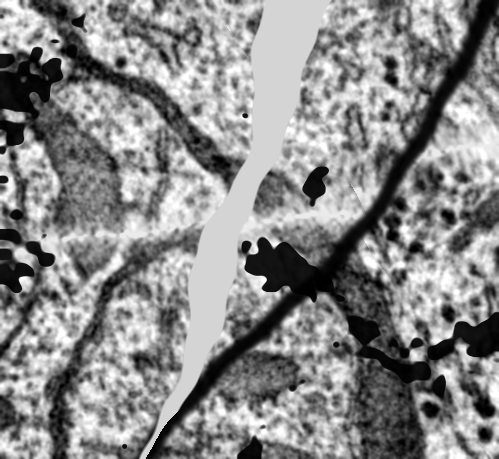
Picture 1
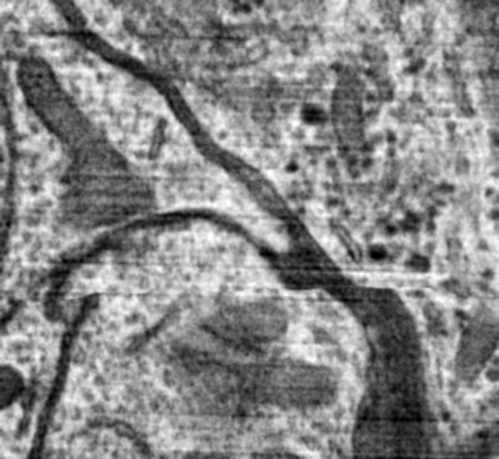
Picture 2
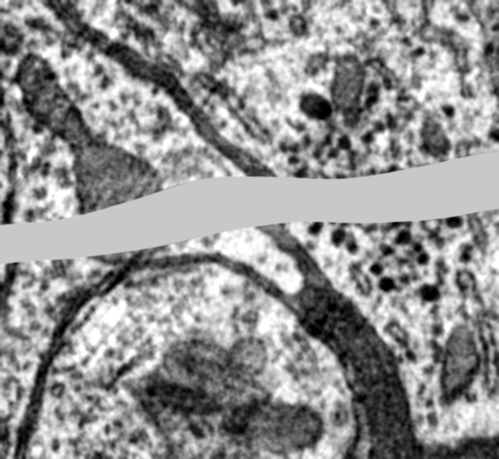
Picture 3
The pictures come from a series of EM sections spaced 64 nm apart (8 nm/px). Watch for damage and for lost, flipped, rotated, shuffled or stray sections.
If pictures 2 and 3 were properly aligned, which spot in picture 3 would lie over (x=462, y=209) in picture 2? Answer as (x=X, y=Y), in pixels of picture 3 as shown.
(x=471, y=240)

